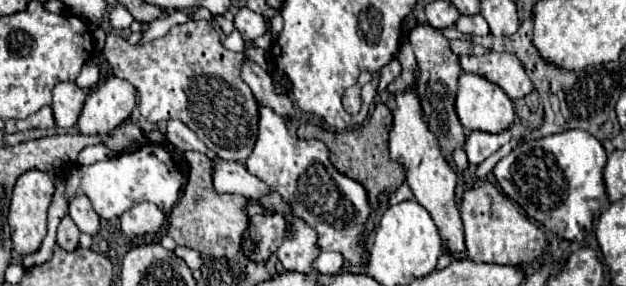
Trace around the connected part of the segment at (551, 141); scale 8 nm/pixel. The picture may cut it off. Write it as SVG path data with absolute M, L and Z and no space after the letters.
M567 130L561 134L529 140L499 160L493 174L503 192L515 200L529 218L541 222L547 230L565 240L583 240L593 228L593 216L609 204L603 186L605 148L585 130Z

